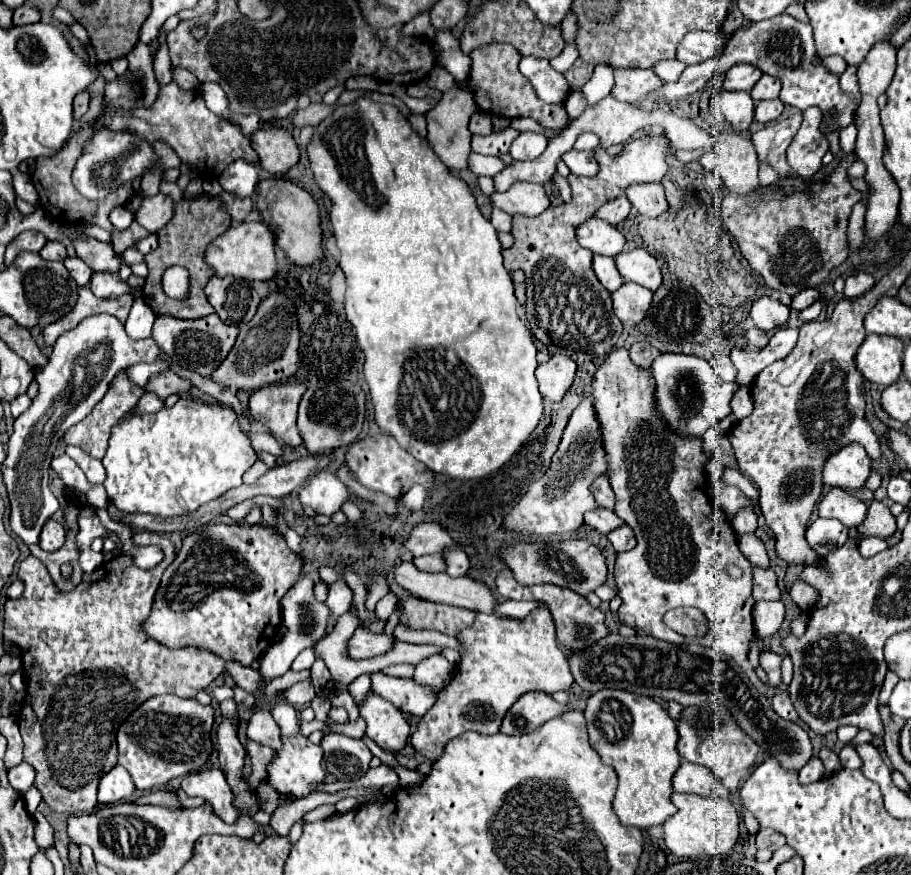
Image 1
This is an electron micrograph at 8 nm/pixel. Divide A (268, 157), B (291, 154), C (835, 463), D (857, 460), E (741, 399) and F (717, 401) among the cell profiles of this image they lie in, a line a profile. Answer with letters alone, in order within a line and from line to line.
A B
C D
E
F

